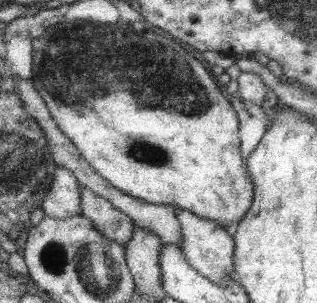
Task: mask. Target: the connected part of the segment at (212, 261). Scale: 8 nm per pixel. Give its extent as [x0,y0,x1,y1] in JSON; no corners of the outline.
[174,208,234,282]

